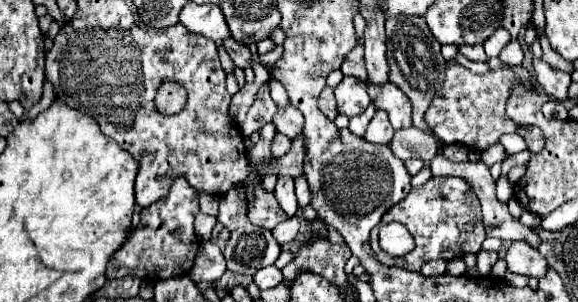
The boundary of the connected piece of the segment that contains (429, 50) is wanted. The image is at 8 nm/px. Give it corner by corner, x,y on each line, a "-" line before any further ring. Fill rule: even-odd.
385,17
385,31
391,83
397,85
413,103
413,125
433,135
431,129
427,129
427,121
423,121
423,115
427,111
427,105
431,103
431,97
435,97
439,85
443,85
447,61
441,55
441,45
439,41
435,41
435,37
431,37
431,31
427,29
423,17

